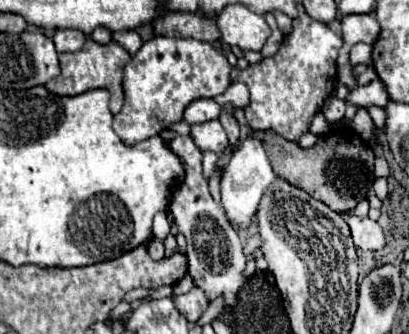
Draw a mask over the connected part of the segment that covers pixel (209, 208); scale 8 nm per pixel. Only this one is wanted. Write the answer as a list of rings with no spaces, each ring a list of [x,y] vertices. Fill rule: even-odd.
[[[167,129],[163,131],[163,139],[167,141],[169,149],[183,161],[185,165],[185,181],[179,183],[179,187],[171,193],[169,211],[173,215],[175,225],[187,239],[187,259],[189,259],[189,275],[209,301],[215,301],[217,297],[223,297],[223,307],[231,309],[237,303],[239,289],[245,285],[245,265],[247,257],[243,253],[243,243],[237,235],[237,231],[231,227],[231,223],[223,217],[223,211],[213,201],[207,179],[201,175],[201,149],[193,143],[191,137],[177,135],[175,131]]]

